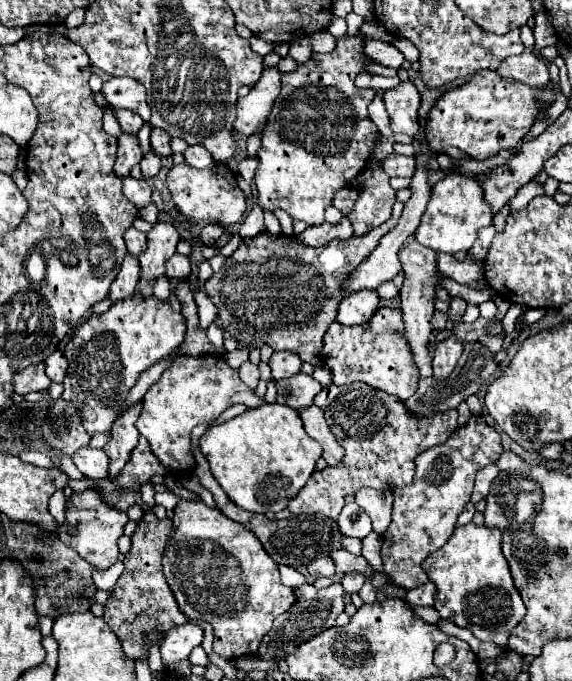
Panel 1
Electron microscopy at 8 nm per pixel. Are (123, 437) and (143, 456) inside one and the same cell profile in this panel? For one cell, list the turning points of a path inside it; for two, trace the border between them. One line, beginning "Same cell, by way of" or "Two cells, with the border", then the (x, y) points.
Two cells, with the border (108, 478), (119, 476), (123, 467), (129, 462), (133, 449), (138, 445), (140, 436)

